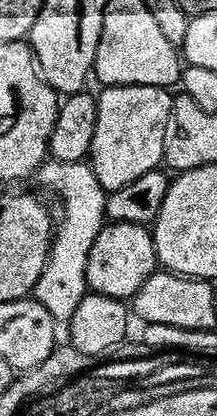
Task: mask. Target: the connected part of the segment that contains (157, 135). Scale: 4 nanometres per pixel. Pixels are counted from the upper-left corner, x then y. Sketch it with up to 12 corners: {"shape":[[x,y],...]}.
{"shape":[[96,95],[88,162],[109,193],[163,162],[174,95]]}

